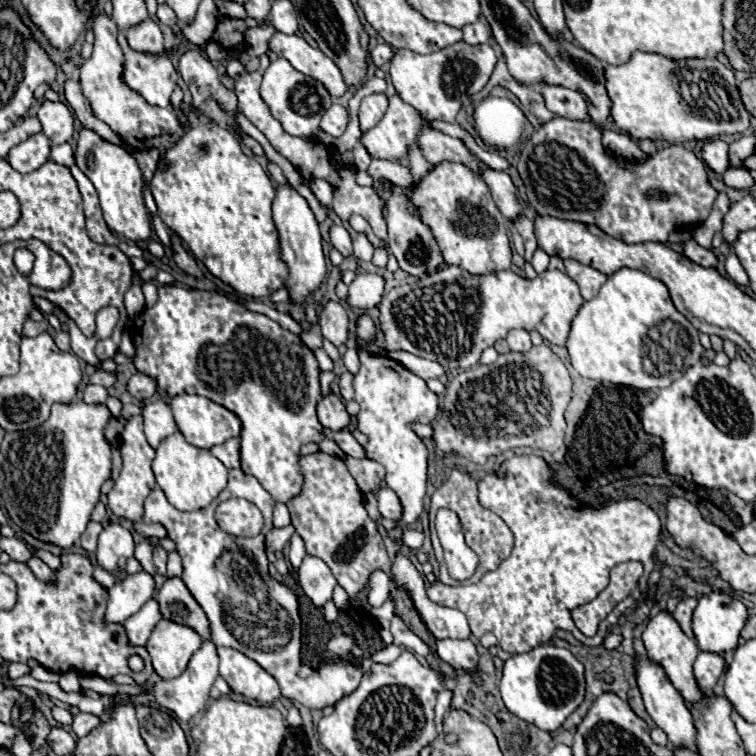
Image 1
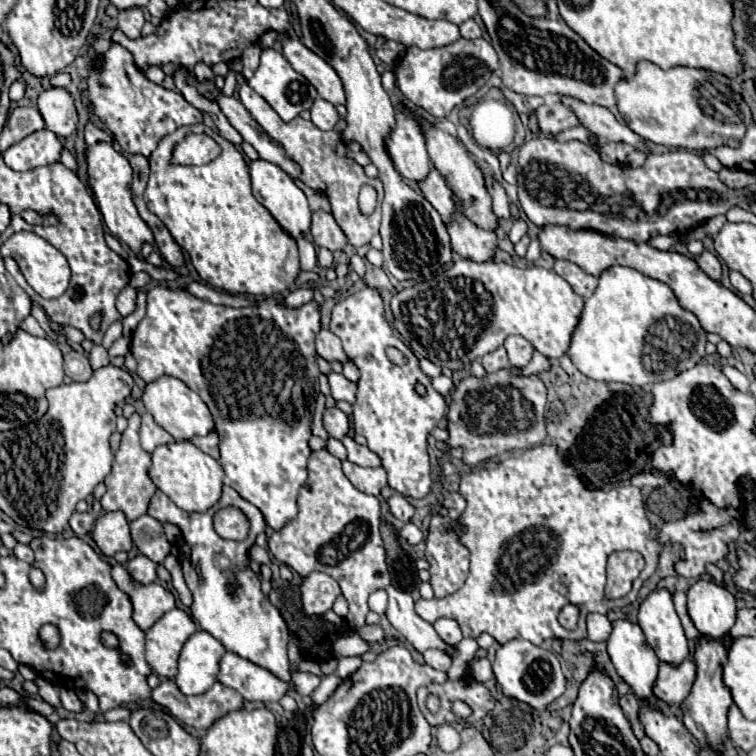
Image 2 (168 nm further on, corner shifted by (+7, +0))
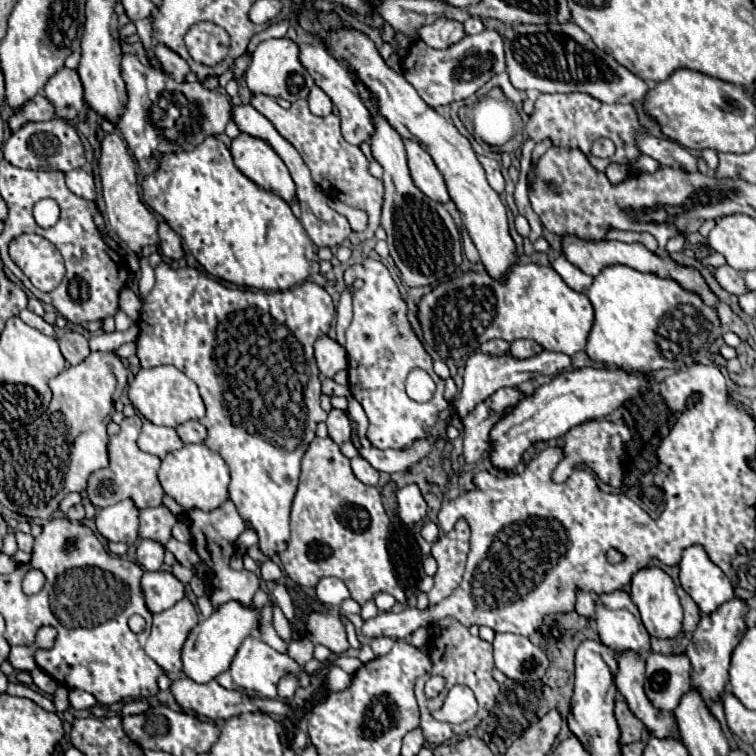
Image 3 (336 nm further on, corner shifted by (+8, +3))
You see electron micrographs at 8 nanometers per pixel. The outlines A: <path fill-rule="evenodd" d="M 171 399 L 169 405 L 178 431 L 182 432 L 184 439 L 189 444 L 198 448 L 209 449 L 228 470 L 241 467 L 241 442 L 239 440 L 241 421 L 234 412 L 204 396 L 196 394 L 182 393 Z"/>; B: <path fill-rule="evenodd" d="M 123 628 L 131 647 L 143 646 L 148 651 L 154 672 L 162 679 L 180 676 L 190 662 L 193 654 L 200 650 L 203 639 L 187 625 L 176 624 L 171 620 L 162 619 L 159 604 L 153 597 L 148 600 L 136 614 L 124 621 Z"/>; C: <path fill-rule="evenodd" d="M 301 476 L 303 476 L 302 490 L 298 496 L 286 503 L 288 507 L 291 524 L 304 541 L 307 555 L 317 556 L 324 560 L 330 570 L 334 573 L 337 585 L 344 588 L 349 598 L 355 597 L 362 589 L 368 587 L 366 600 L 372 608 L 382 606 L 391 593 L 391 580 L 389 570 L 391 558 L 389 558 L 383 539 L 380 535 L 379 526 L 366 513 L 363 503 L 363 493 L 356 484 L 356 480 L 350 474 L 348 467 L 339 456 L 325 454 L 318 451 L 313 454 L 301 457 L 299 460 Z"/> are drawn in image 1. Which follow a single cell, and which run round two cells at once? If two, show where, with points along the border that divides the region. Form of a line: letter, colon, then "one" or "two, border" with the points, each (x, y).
A: two, border (238, 438), (230, 437), (209, 449)
B: two, border (161, 619), (151, 630), (145, 646)
C: two, border (388, 573), (377, 568), (373, 570), (367, 577), (366, 586)

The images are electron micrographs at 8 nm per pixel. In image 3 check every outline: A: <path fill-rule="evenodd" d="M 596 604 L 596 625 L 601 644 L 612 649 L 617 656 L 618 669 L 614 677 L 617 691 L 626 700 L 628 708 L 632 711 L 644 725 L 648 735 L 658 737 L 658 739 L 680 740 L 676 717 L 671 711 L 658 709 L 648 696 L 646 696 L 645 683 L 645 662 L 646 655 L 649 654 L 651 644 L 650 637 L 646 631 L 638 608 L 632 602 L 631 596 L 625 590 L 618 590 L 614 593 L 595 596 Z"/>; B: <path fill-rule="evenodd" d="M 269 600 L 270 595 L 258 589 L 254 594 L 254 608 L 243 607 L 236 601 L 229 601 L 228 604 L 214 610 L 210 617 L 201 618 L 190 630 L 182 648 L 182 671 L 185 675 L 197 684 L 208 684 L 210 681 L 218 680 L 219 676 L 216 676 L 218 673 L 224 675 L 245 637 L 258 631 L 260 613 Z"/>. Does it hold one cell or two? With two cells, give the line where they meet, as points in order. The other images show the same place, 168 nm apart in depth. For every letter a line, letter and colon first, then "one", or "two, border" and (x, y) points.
A: two, border (645, 655), (643, 653), (627, 651), (617, 656)
B: one

